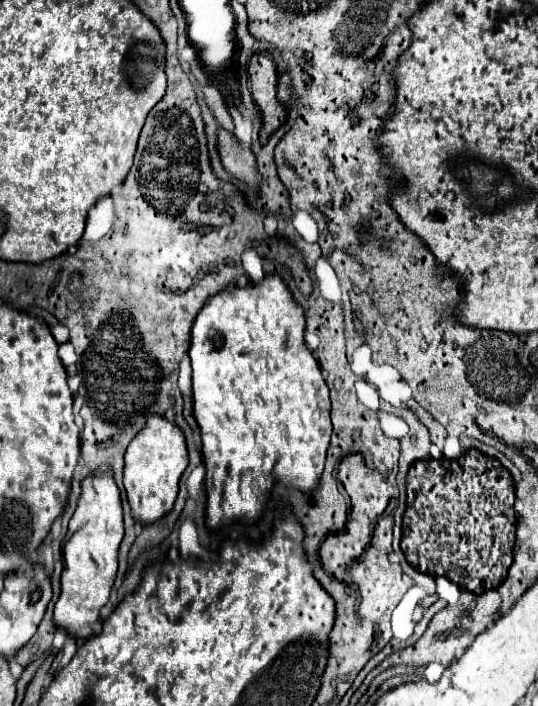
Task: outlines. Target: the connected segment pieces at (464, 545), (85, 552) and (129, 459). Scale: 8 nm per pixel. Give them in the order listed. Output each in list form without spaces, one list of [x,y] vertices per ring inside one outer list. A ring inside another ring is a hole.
[[[448,458],[416,462],[408,470],[406,486],[408,506],[402,524],[402,552],[406,560],[416,570],[434,578],[444,576],[474,594],[496,588],[512,564],[516,514],[512,518],[500,518],[496,510],[488,510],[480,502],[476,486],[452,474],[452,460]]]
[[[110,468],[104,474],[92,472],[80,486],[82,492],[78,506],[66,532],[62,592],[54,608],[54,622],[56,626],[68,630],[76,640],[86,640],[92,636],[92,626],[98,622],[100,608],[108,602],[110,588],[116,578],[118,546],[124,536],[124,522],[120,490]]]
[[[148,414],[146,426],[134,436],[126,450],[124,488],[132,514],[142,524],[154,522],[172,510],[178,496],[178,482],[188,466],[188,448],[182,430],[160,414]]]

